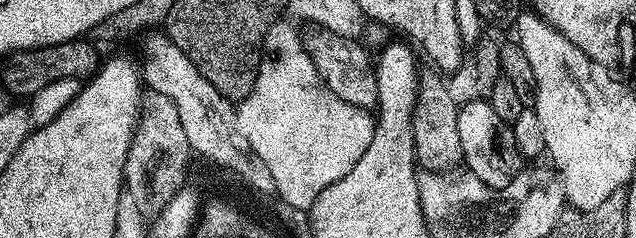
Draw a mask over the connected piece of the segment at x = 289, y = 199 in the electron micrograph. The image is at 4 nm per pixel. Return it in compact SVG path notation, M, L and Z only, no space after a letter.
M279 20L268 32L262 52L262 63L256 76L256 84L250 89L248 97L237 103L236 113L238 115L238 132L244 136L244 140L248 140L250 148L256 152L256 156L260 156L260 160L264 160L264 164L268 164L268 172L272 172L277 197L298 209L309 211L310 205L316 200L316 196L320 196L320 192L324 192L324 188L328 188L328 184L336 184L336 180L348 176L348 172L352 172L352 168L356 168L356 160L360 160L360 156L364 156L368 144L372 144L376 122L367 111L340 100L340 96L336 96L322 83L322 77L316 72L316 68L306 51L303 35L301 33L298 35L297 25L291 25L289 26L286 20Z

